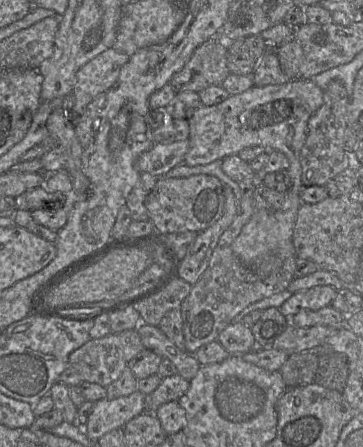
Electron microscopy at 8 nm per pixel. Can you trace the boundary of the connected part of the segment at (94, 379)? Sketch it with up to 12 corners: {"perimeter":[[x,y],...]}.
{"perimeter":[[137,330],[90,339],[69,355],[83,381],[109,386],[145,349]]}

